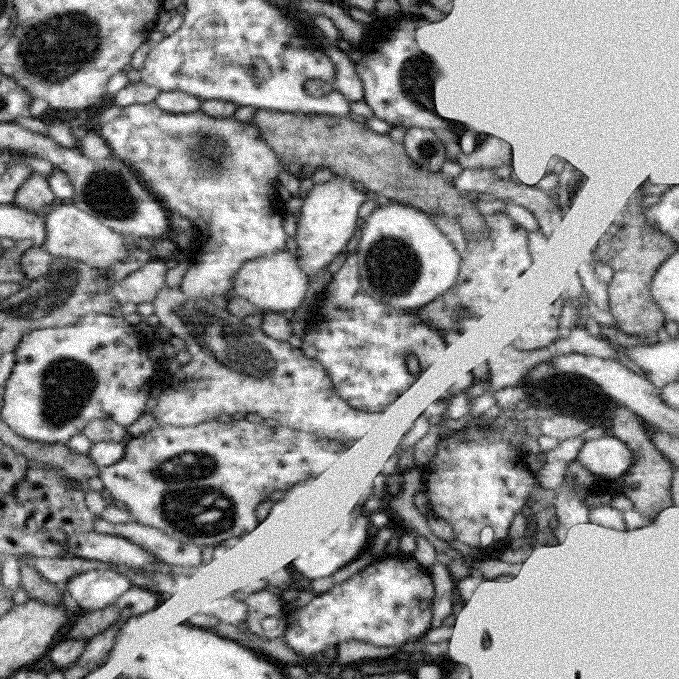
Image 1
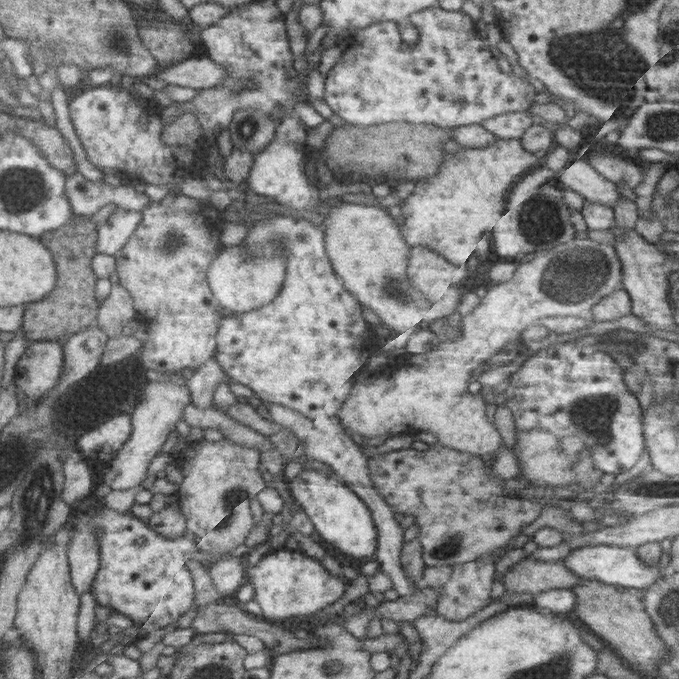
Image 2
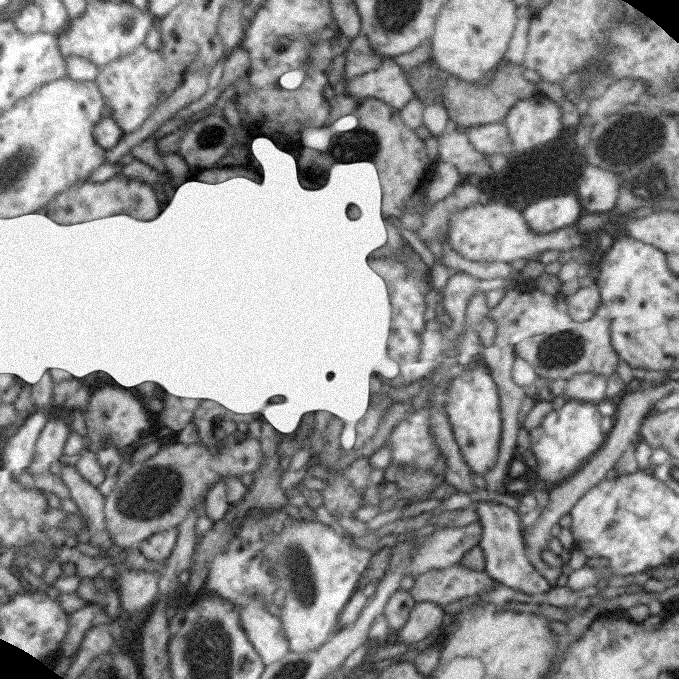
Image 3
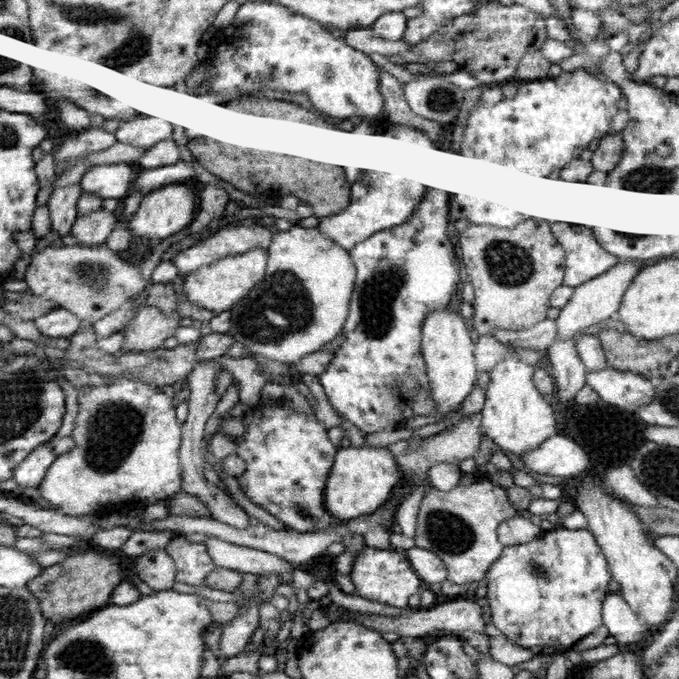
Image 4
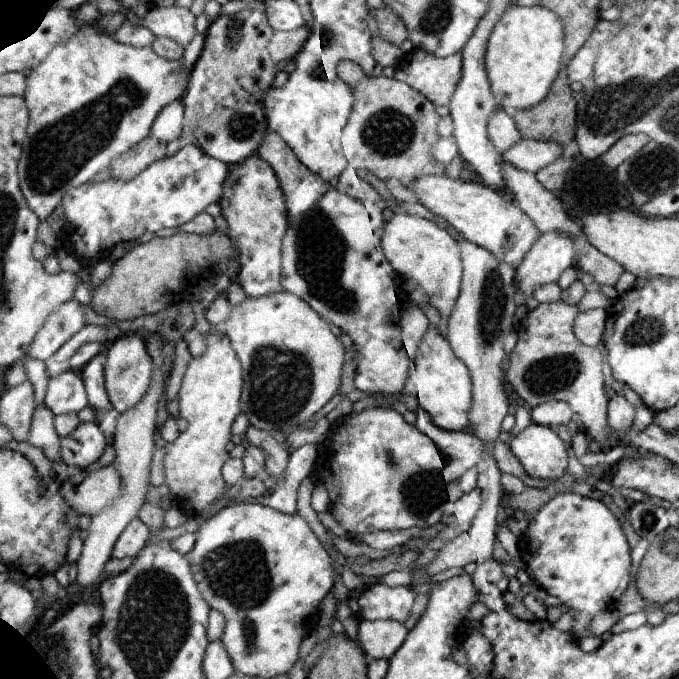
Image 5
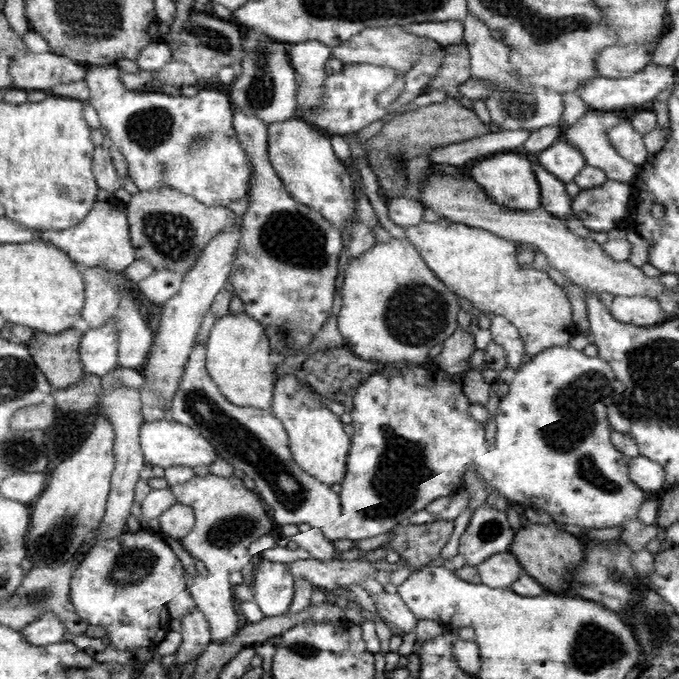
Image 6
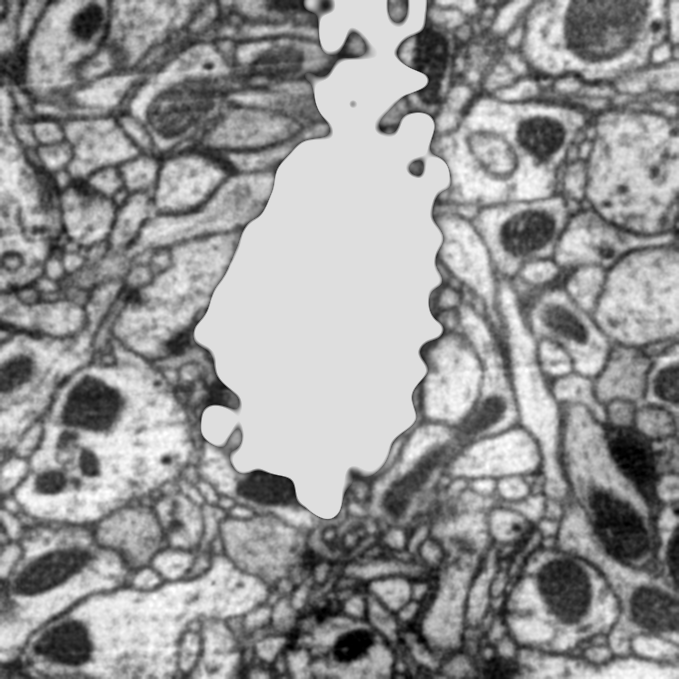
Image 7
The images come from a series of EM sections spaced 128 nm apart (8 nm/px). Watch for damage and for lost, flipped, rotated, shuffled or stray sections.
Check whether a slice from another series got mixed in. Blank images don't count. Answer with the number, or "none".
none

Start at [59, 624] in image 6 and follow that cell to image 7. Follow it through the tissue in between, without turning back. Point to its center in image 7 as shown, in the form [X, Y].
[652, 647]

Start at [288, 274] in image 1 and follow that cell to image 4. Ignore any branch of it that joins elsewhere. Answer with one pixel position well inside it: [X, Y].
[219, 286]

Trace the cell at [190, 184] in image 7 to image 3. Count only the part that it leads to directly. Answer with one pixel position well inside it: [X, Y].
[115, 418]

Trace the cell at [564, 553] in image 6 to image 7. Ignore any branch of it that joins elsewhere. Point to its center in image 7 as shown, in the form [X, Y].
[136, 532]

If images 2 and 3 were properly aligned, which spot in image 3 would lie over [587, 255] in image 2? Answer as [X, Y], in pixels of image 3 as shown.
[126, 492]

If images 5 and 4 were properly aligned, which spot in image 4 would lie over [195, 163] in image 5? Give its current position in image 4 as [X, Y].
[379, 82]

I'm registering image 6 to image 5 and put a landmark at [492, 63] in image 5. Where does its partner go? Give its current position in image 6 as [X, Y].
[52, 265]

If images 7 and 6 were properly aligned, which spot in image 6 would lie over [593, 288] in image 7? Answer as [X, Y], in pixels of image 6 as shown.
[96, 282]

